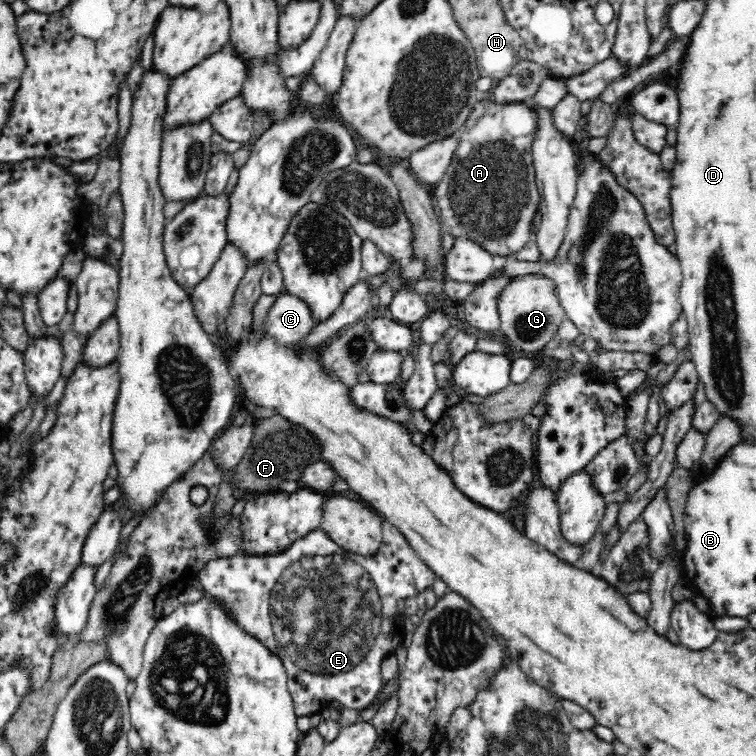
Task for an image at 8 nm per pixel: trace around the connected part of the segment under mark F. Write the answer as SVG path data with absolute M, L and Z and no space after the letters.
M274 415L271 418L252 422L253 442L245 458L234 468L233 481L239 496L251 495L257 491L277 490L285 481L298 481L306 465L319 462L318 443L302 427Z

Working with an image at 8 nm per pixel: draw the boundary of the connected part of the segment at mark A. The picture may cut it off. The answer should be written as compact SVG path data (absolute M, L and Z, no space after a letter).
M484 96L470 113L470 116L466 120L466 128L460 134L460 144L458 144L458 150L450 162L450 166L446 170L446 174L442 177L442 180L438 182L434 189L434 198L436 198L436 204L440 209L441 215L439 221L444 226L444 229L449 231L454 238L460 235L466 235L470 237L480 245L484 245L484 248L488 249L490 253L494 254L499 260L504 257L512 256L516 254L526 243L533 238L531 233L531 220L534 218L539 208L540 195L537 189L537 183L535 178L535 166L533 163L533 154L531 153L531 144L536 126L537 116L534 109L525 105L524 103L506 103L496 104L495 102L487 100Z

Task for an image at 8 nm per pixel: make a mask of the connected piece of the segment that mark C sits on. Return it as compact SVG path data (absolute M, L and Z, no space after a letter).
M283 292L268 312L266 330L280 343L300 343L318 326L312 307L304 300Z

